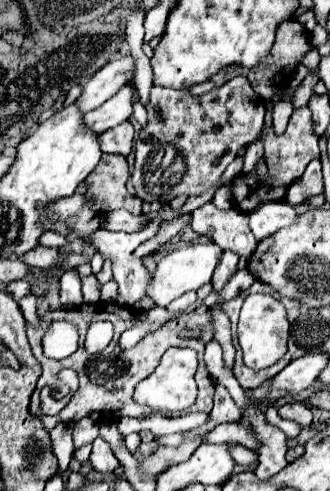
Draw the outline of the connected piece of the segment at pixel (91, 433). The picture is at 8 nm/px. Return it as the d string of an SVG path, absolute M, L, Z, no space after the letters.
M82 419L74 425L74 445L84 445L98 437L98 423L92 419Z

